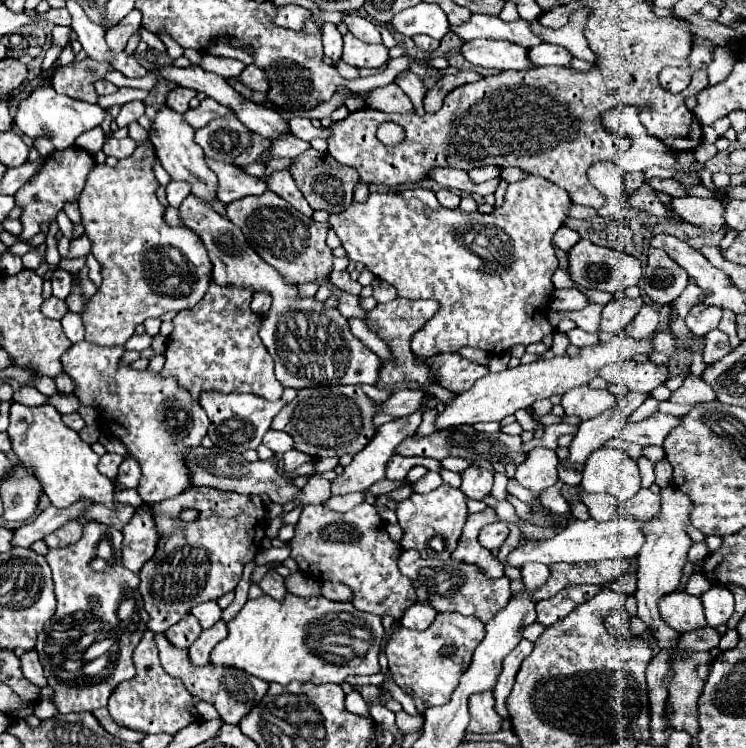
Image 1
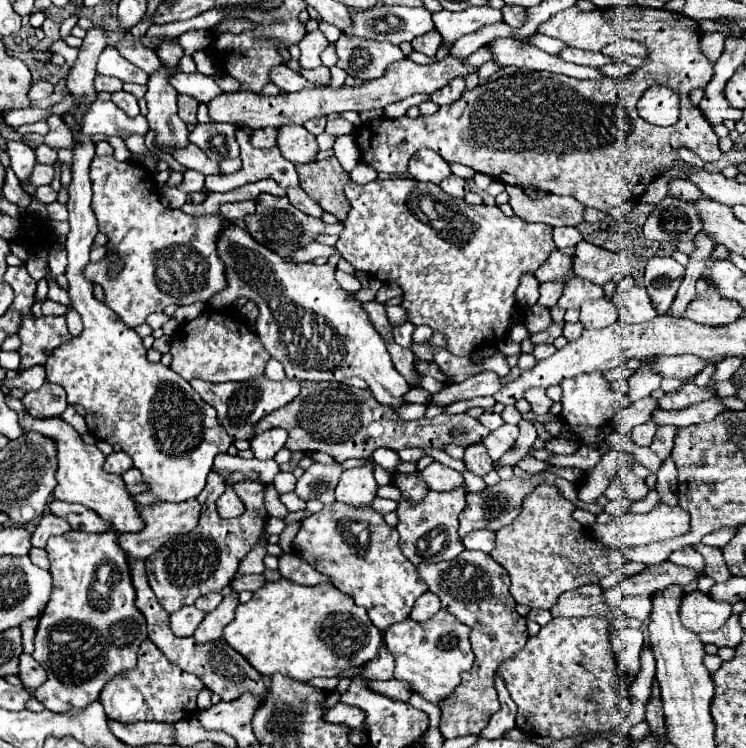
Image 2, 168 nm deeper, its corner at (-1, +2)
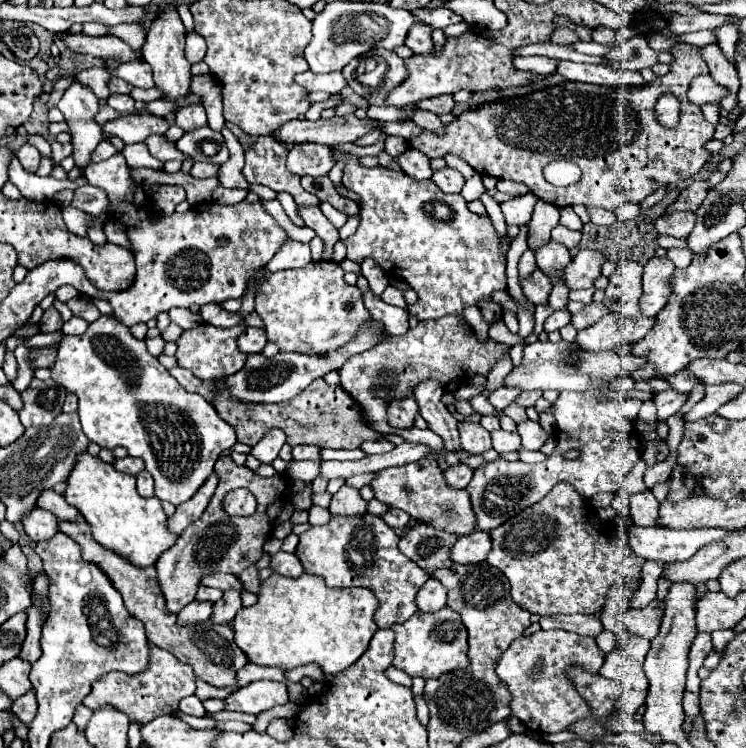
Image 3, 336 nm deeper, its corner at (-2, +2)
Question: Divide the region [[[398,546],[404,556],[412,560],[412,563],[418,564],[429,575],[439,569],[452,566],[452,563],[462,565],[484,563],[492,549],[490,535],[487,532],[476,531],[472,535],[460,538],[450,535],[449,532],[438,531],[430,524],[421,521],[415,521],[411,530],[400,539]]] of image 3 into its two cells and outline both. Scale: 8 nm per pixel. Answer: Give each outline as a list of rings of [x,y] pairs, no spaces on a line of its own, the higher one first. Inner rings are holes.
[[[415,521],[415,525],[400,539],[400,552],[427,574],[452,566],[449,547],[458,540],[449,532],[438,531],[430,524]]]
[[[484,531],[473,532],[472,535],[458,537],[449,547],[452,563],[471,565],[484,563],[492,549],[490,535]]]

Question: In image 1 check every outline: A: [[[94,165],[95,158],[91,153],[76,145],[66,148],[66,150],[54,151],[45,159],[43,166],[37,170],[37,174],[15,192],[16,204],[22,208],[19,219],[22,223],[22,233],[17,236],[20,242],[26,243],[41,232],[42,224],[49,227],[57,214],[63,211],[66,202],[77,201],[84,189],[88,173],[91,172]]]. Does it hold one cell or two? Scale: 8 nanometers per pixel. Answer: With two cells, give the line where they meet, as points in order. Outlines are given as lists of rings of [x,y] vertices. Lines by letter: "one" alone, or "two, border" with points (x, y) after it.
A: one

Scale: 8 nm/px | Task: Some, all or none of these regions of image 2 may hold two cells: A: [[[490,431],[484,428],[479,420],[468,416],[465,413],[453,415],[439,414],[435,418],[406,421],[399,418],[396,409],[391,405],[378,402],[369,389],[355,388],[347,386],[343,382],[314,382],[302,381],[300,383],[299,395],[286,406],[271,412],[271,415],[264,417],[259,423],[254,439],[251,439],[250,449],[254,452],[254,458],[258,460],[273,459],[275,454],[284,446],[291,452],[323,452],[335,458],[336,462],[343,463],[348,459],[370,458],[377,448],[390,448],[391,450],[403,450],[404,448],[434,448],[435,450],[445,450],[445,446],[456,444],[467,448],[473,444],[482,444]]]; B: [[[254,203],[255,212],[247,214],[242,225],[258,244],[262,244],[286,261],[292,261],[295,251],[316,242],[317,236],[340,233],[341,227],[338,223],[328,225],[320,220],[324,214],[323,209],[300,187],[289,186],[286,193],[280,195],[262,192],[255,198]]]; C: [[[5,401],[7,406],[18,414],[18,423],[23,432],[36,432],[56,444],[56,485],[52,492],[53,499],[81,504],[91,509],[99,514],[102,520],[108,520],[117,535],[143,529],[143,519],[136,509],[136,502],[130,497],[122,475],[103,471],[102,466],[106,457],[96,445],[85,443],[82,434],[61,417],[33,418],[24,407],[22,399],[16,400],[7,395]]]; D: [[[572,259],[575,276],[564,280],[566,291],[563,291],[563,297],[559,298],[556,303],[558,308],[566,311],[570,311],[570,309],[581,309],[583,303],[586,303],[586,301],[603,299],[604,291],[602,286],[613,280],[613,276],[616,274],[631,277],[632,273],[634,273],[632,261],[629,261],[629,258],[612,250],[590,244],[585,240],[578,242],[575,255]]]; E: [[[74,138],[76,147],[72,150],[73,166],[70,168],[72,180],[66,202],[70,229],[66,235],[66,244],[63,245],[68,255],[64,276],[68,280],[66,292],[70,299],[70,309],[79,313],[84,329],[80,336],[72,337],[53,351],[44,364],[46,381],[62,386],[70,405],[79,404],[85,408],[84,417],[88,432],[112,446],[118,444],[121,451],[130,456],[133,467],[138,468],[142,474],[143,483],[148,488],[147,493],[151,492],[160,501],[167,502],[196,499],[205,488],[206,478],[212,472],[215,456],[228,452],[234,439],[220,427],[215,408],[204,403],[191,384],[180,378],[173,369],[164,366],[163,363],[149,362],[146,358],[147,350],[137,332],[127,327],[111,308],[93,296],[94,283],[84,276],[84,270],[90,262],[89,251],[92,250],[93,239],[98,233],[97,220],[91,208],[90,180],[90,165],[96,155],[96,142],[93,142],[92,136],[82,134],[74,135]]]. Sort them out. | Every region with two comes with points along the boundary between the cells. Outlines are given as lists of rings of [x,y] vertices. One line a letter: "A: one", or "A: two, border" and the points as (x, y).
A: two, border (256, 434), (274, 427), (283, 428), (287, 433), (285, 445)
B: two, border (285, 194), (286, 198), (300, 211), (319, 219)
C: one
D: two, border (575, 276), (591, 281), (601, 287)
E: one

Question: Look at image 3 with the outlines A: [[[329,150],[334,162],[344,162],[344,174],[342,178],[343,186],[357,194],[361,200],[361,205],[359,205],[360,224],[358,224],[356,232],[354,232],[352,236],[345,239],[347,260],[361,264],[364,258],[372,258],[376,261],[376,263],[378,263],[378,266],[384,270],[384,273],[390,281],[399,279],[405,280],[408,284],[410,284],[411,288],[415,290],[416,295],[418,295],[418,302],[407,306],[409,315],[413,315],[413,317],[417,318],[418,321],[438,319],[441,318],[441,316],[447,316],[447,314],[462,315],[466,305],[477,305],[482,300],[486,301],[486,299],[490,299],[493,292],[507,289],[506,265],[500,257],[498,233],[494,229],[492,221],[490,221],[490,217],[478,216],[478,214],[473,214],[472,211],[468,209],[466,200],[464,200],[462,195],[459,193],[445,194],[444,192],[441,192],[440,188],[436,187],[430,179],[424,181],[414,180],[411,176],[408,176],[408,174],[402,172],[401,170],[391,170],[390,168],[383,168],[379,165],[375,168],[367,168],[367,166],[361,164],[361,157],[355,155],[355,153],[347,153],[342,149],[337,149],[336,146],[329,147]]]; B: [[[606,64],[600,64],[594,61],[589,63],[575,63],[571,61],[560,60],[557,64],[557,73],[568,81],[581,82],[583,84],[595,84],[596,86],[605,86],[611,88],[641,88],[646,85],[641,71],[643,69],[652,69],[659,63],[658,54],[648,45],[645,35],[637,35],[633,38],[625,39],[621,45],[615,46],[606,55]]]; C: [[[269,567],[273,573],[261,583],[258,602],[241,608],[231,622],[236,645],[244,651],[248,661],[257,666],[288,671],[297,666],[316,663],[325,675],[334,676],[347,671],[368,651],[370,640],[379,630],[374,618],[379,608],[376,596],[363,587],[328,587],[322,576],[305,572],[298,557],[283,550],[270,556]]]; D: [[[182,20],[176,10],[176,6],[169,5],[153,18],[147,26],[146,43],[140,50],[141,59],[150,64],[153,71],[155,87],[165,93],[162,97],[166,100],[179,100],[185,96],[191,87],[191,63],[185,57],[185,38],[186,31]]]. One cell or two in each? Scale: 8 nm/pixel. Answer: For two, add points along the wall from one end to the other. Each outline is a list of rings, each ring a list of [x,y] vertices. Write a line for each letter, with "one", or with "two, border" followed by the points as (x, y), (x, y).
A: one
B: two, border (606, 63), (616, 68), (640, 71)
C: two, border (304, 572), (296, 577), (273, 573)
D: one

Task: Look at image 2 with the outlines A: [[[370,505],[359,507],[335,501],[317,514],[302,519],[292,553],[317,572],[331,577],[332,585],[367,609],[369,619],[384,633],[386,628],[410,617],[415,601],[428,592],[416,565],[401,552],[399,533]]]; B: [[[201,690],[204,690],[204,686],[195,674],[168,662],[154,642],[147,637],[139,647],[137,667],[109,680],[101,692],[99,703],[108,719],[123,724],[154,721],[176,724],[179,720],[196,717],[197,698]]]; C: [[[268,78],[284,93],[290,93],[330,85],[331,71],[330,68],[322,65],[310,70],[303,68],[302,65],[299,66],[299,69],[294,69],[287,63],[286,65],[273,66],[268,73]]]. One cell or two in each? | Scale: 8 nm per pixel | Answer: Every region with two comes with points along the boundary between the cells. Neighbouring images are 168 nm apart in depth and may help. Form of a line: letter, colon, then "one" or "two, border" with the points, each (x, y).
A: one
B: one
C: two, border (295, 70), (306, 78), (317, 85)

